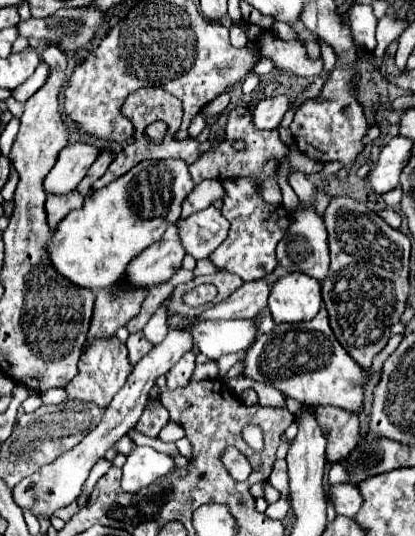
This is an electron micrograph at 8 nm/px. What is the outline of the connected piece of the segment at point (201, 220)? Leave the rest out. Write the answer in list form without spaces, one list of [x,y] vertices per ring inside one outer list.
[[[207,207],[185,219],[177,219],[175,225],[183,249],[195,259],[209,257],[215,247],[223,243],[229,231],[229,221],[215,207]]]

